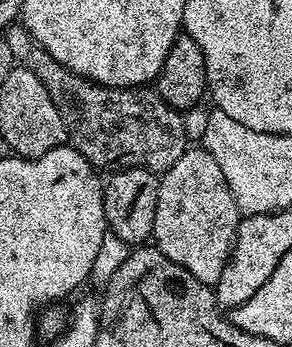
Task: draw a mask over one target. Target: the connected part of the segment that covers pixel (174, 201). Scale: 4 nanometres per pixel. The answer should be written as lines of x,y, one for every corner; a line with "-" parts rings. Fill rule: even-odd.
203,147
186,148
183,155
179,155
179,160
175,163
175,167
171,167
159,177
159,191
157,192
157,202
155,203
155,227
151,238
152,244
156,245
159,251
163,251
163,255
167,255
167,259
171,259
171,263
179,263
179,267
183,267
187,271
191,271
191,275
195,275
195,279
199,279
199,283
213,287
223,275
223,271
229,262
229,256
233,253
233,241
237,238
237,224
241,222
242,214
237,211
237,204
231,195
231,191
227,187
227,179
223,179
223,171
219,171
219,163
215,163
215,159
211,159
211,155

